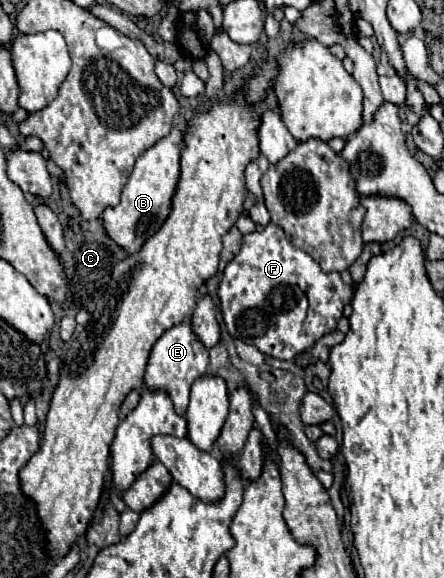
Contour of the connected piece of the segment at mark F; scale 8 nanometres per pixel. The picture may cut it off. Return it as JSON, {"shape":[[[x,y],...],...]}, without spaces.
{"shape":[[[272,222],[264,230],[244,236],[240,252],[226,264],[218,286],[220,312],[228,334],[278,360],[294,358],[322,334],[336,330],[344,308],[342,296],[352,294],[352,286],[344,284],[338,272],[322,272],[314,258],[296,248]]]}

